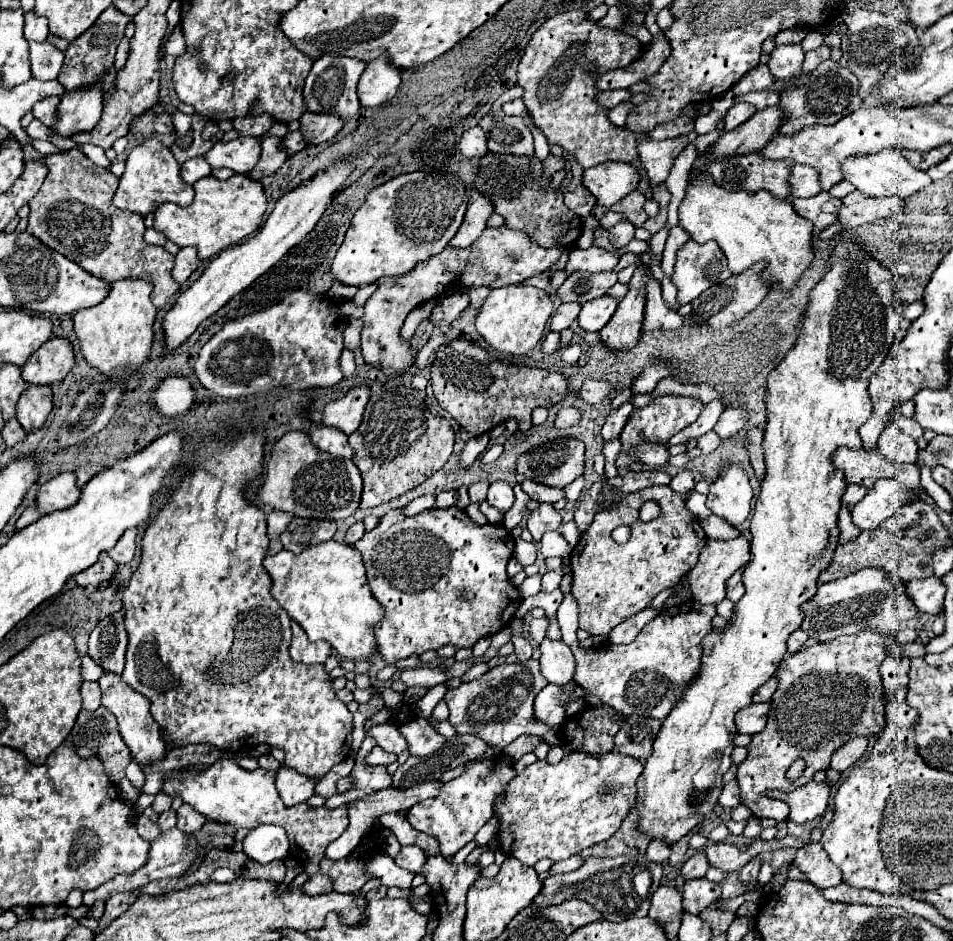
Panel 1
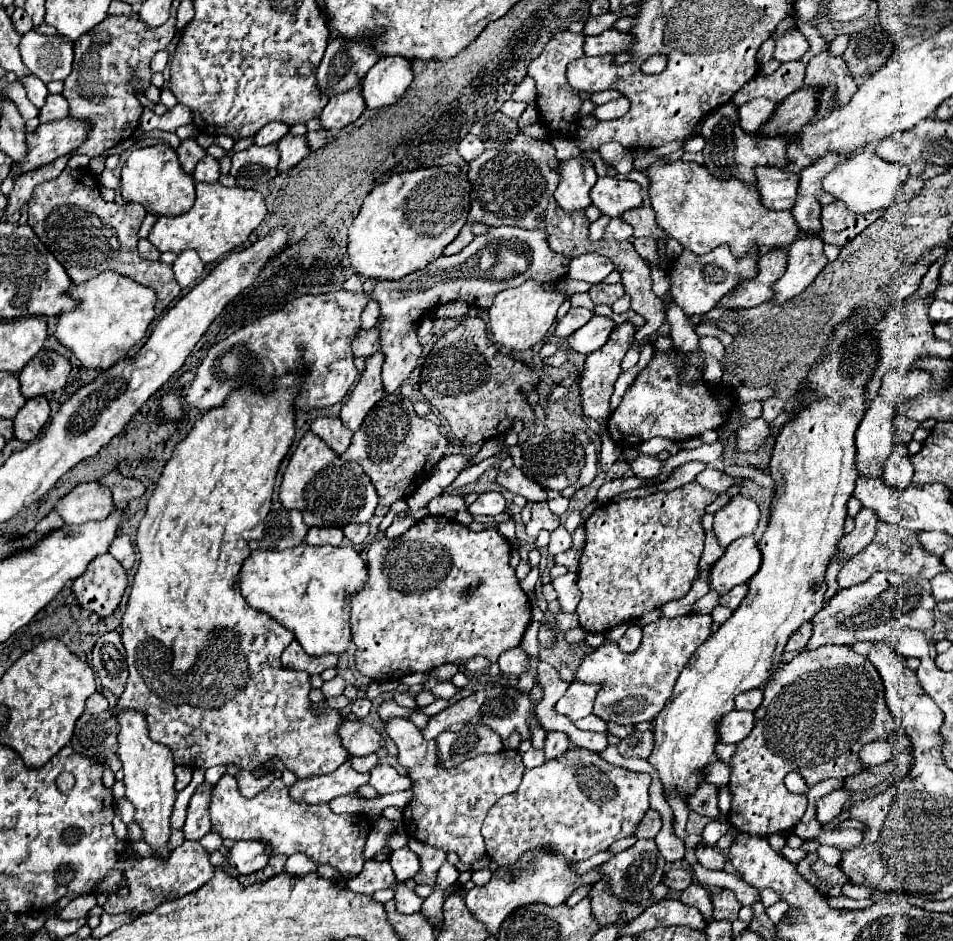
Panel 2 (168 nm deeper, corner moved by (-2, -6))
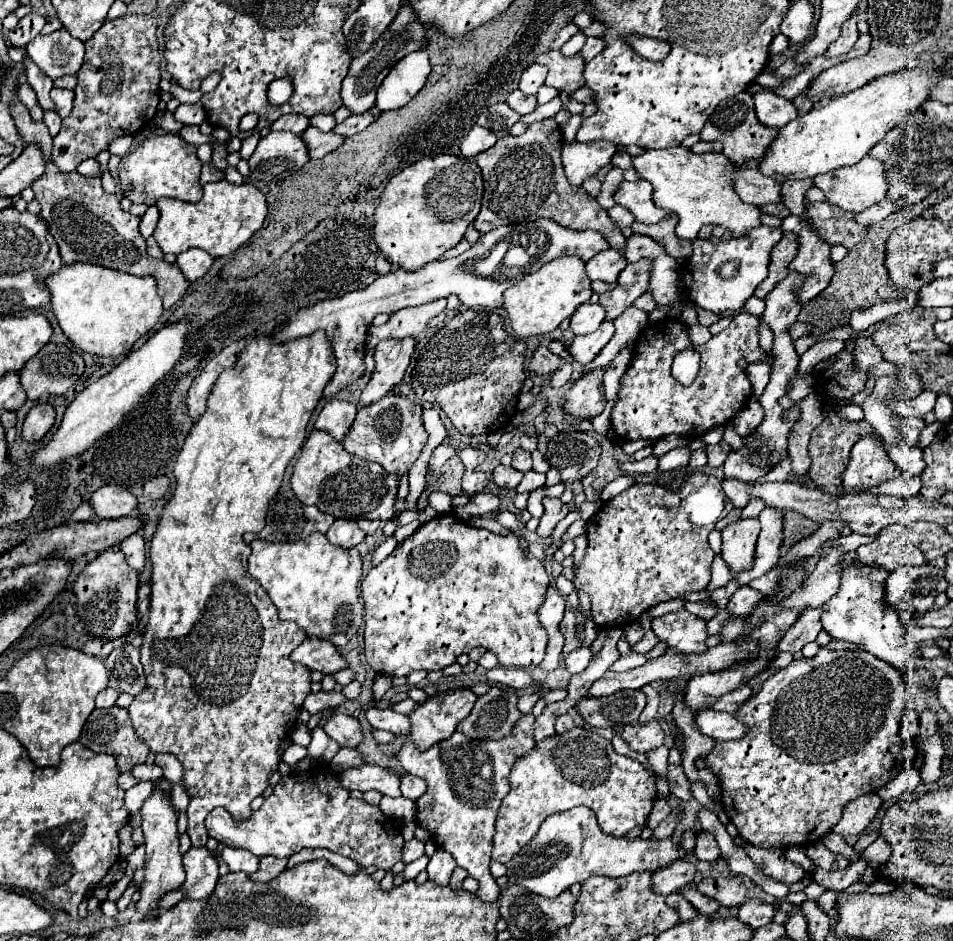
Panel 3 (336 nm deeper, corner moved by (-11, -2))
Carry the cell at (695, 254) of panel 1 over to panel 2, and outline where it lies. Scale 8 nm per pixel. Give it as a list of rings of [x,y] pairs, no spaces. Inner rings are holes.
[[[717,246],[713,252],[697,256],[689,250],[683,250],[669,268],[669,280],[671,280],[671,296],[675,298],[677,306],[687,316],[703,316],[719,306],[721,298],[725,298],[731,290],[739,286],[739,282],[751,280],[757,274],[757,258],[759,250],[751,248],[745,256],[735,256],[729,246]]]

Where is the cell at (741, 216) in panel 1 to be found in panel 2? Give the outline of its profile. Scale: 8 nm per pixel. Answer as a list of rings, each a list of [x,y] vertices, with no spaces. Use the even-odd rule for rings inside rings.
[[[655,160],[653,164],[647,166],[647,178],[649,178],[649,202],[657,214],[655,218],[657,226],[661,226],[683,248],[695,254],[707,254],[719,244],[731,246],[735,254],[745,254],[749,248],[759,246],[761,254],[765,254],[767,250],[773,248],[787,248],[797,236],[797,224],[791,218],[791,212],[767,210],[759,202],[759,190],[755,190],[755,186],[747,186],[737,178],[729,178],[729,180],[715,178],[701,164],[683,162],[683,160]]]

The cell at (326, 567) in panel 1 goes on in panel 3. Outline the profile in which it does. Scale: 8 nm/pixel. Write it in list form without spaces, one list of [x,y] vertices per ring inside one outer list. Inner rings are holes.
[[[320,532],[294,544],[254,540],[250,548],[248,574],[268,592],[272,604],[278,608],[280,620],[296,622],[310,638],[316,636],[334,646],[346,646],[362,626],[364,616],[364,606],[358,598],[358,582],[362,578],[362,558],[358,550],[334,546]]]

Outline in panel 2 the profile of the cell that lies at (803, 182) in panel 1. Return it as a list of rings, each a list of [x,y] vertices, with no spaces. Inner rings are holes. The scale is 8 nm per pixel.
[[[755,168],[757,190],[761,194],[761,202],[771,210],[791,210],[795,204],[799,176],[779,170],[779,168]]]

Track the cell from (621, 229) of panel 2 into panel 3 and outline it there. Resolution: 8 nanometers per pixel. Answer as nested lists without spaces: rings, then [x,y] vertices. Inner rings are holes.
[[[614,206],[614,208],[610,208],[608,210],[608,214],[610,214],[610,218],[616,222],[616,226],[622,230],[622,228],[630,228],[630,224],[634,222],[634,218],[632,218],[632,214],[624,208],[624,206]]]

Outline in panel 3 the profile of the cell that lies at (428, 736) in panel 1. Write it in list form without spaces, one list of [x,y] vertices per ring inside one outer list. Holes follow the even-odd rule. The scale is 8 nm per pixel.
[[[370,708],[366,710],[366,718],[372,728],[388,730],[400,738],[404,738],[404,746],[400,748],[398,762],[404,772],[412,776],[420,776],[428,782],[428,790],[416,800],[416,824],[426,828],[442,850],[448,850],[456,864],[464,868],[472,878],[480,882],[476,896],[484,902],[496,902],[500,896],[500,888],[492,878],[488,864],[492,858],[492,836],[494,836],[494,820],[502,798],[510,790],[510,770],[516,758],[522,758],[536,746],[534,742],[534,716],[522,716],[512,734],[502,740],[470,740],[460,732],[454,732],[444,742],[430,746],[428,750],[416,750],[412,746],[410,736],[410,718],[388,708]]]

